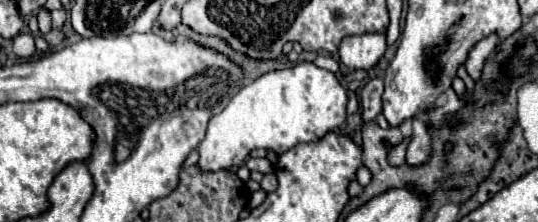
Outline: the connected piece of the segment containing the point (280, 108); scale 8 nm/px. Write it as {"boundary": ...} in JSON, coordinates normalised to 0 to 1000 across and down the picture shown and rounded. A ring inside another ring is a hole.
{"boundary":[[[556,275],[541,302],[500,320],[459,374],[426,473],[388,545],[385,608],[370,653],[370,752],[377,770],[407,770],[448,743],[459,698],[478,671],[507,671],[515,698],[556,644],[593,635],[604,599],[641,554],[645,410],[626,347],[586,284]]]}

